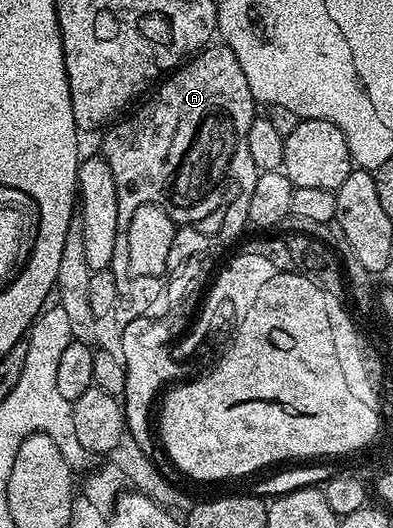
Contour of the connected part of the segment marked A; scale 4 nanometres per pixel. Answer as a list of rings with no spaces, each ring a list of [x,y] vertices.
[[[206,46],[202,48],[201,51],[196,53],[192,58],[186,59],[176,70],[168,73],[168,75],[156,85],[156,88],[158,87],[157,93],[155,93],[155,88],[152,95],[148,97],[150,100],[147,101],[138,112],[130,111],[128,115],[121,118],[126,118],[126,120],[118,119],[116,123],[108,129],[110,132],[102,138],[101,148],[99,148],[100,155],[105,157],[107,166],[111,166],[111,174],[115,174],[115,190],[119,198],[118,234],[120,234],[120,236],[165,236],[167,250],[171,252],[171,256],[173,256],[175,260],[173,260],[173,264],[167,264],[167,266],[165,266],[161,272],[157,272],[157,274],[168,274],[170,277],[181,268],[185,261],[193,257],[200,257],[202,254],[210,251],[206,244],[199,244],[199,240],[214,240],[215,242],[211,242],[211,250],[213,250],[218,246],[224,246],[228,240],[235,239],[244,228],[247,228],[249,224],[247,206],[251,206],[251,194],[255,190],[255,182],[259,175],[259,169],[255,166],[255,161],[252,160],[251,153],[247,151],[247,130],[251,130],[251,122],[255,119],[255,112],[253,112],[253,108],[255,109],[255,101],[251,90],[247,86],[247,78],[243,74],[243,66],[239,66],[239,58],[235,58],[235,54],[230,48],[224,46],[218,46],[218,48],[213,47],[214,46]]]

